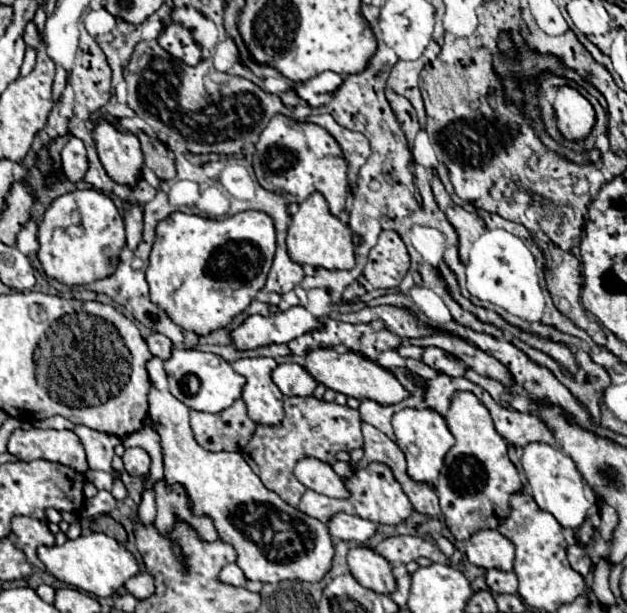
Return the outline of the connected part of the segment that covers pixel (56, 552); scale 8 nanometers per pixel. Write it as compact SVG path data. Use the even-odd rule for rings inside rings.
M91 533L87 537L81 535L75 541L67 539L65 545L53 545L53 547L41 545L37 549L37 555L43 561L49 575L97 597L113 595L129 577L139 573L135 557L121 543L117 543L113 537L105 533Z

